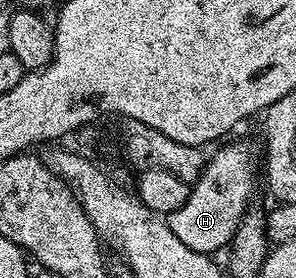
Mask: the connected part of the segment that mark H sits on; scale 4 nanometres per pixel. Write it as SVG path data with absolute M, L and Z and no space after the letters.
M231 141L224 143L229 143L229 145L221 144L219 146L221 149L213 157L211 154L207 158L202 175L188 190L186 203L182 203L182 207L178 207L166 215L170 231L174 231L175 237L181 243L186 243L186 247L190 247L190 251L216 255L219 249L227 250L234 239L235 232L238 231L238 225L241 223L244 213L250 209L248 200L251 199L252 188L256 185L256 173L252 170L252 164L256 161L256 149L248 141Z

